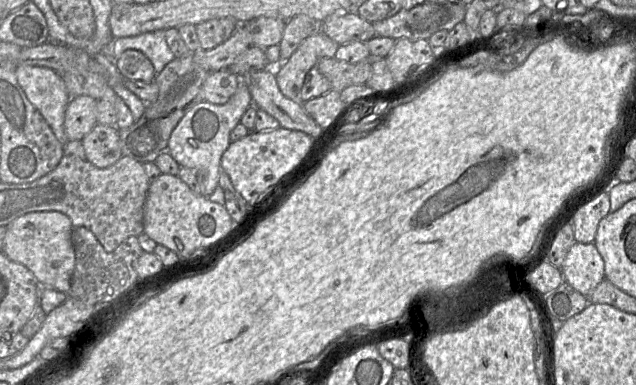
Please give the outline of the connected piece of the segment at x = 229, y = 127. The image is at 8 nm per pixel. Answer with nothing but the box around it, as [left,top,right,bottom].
[167,77,252,196]

